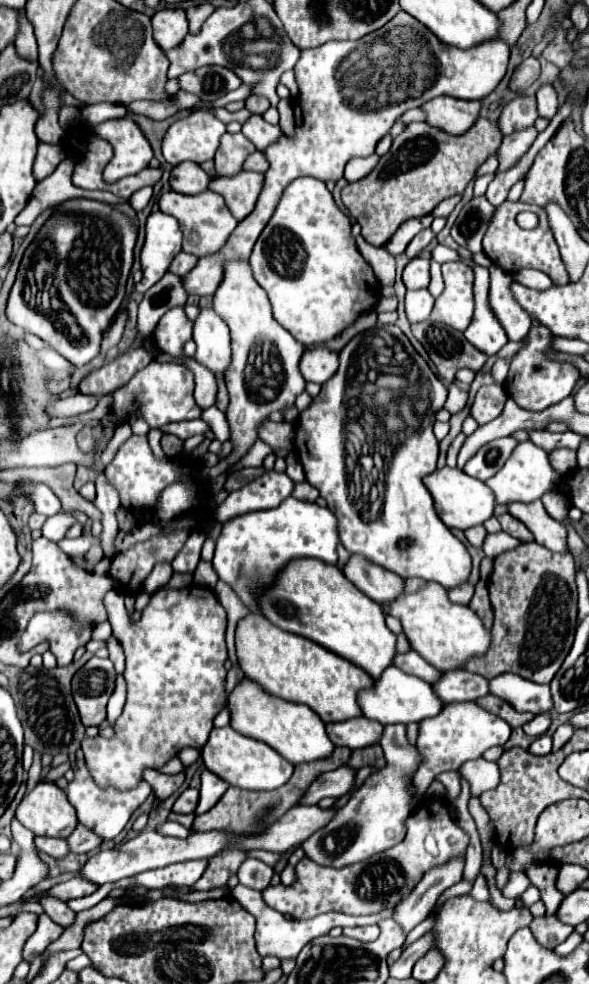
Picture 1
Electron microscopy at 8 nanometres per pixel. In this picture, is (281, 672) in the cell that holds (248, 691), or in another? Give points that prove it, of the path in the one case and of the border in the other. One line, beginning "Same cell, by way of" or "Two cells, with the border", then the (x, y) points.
Two cells, with the border (244, 677), (250, 678), (253, 682), (261, 685), (262, 689), (265, 689), (269, 694), (273, 694), (274, 697), (298, 703), (298, 705), (304, 705)

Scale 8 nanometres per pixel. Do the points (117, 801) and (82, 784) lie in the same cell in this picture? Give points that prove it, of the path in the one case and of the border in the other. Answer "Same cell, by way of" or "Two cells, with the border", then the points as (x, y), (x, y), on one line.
Same cell, by way of (100, 793)

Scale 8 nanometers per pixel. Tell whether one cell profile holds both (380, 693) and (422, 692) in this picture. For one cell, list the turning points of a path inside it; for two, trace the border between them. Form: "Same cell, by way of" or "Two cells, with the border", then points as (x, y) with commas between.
Same cell, by way of (401, 691)

